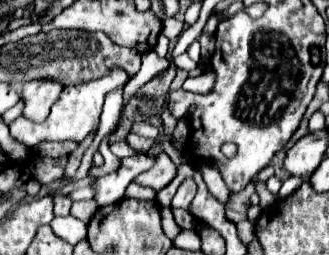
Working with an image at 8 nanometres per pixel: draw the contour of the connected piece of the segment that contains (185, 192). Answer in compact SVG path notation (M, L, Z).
M189 178L189 180L185 180L185 182L179 186L177 194L173 196L171 206L175 206L175 208L183 208L183 210L189 210L189 204L191 204L193 196L195 196L195 182Z

